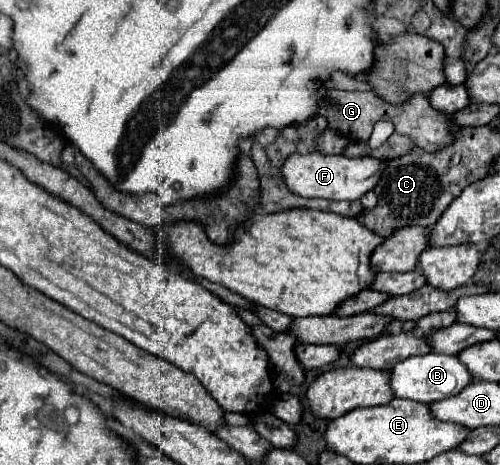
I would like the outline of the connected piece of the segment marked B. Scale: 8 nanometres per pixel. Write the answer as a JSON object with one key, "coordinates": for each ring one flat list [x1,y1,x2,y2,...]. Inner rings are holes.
{"coordinates":[[426,353,418,357,410,357,404,361,398,361,390,369,390,389,392,395,398,399,410,399,418,403,434,403,446,397,456,395,460,389,464,389,472,381,466,367,458,361,458,357,450,355,438,355,438,353]]}

